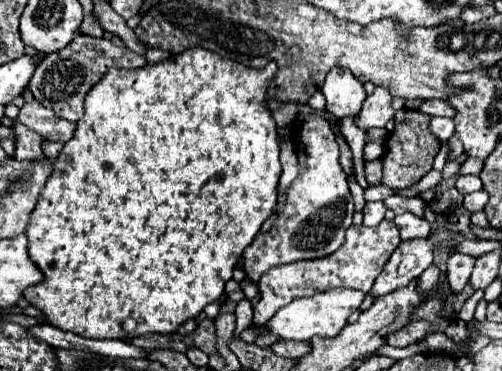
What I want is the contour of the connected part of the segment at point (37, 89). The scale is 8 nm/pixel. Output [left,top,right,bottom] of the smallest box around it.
[29,35,147,121]

